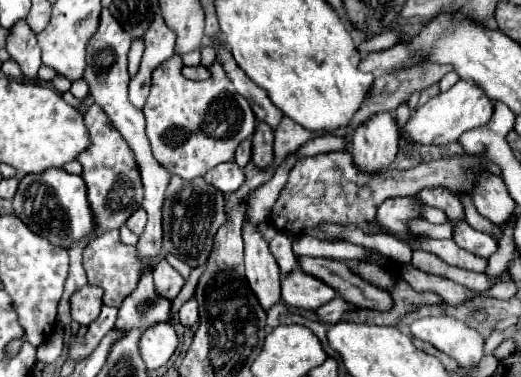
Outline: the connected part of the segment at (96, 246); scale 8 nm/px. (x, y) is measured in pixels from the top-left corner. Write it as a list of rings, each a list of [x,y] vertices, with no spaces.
[[[110,230],[106,234],[94,236],[86,248],[84,248],[84,270],[88,274],[88,284],[98,286],[104,290],[102,302],[106,306],[120,306],[122,300],[134,290],[134,284],[138,284],[140,270],[142,270],[142,260],[136,254],[134,246],[126,246],[120,242],[118,230]]]

